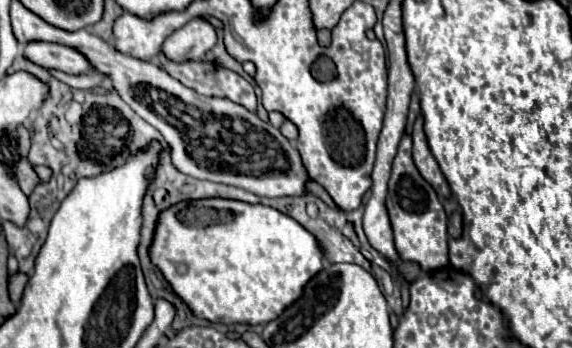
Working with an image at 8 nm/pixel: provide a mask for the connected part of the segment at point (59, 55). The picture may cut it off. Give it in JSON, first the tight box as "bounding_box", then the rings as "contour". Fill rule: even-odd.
{"bounding_box":[23,42,91,74],"contour":[[[29,42],[25,44],[23,58],[41,66],[41,68],[53,68],[67,74],[81,74],[89,72],[91,66],[87,66],[87,58],[79,54],[77,50],[71,50],[63,44],[51,44],[51,42]]]}

